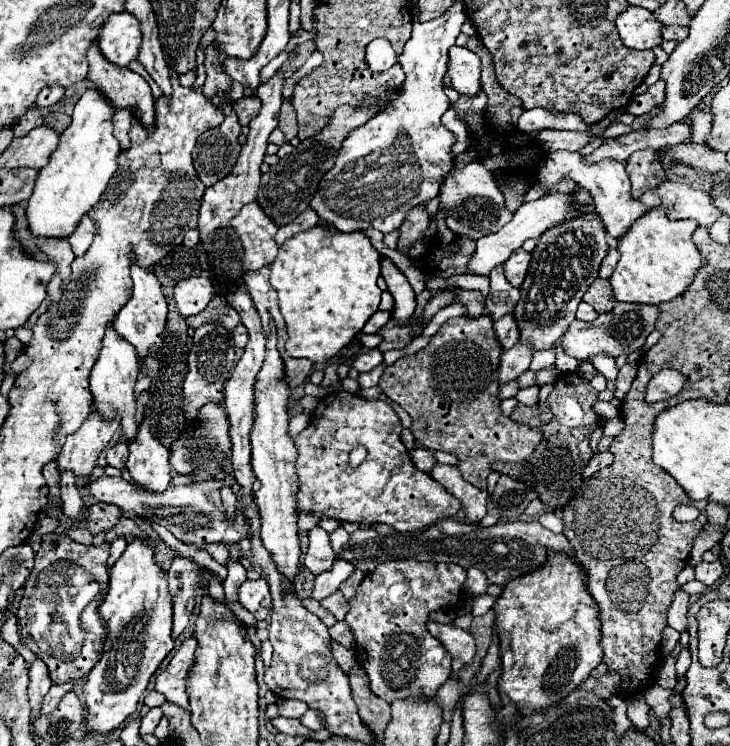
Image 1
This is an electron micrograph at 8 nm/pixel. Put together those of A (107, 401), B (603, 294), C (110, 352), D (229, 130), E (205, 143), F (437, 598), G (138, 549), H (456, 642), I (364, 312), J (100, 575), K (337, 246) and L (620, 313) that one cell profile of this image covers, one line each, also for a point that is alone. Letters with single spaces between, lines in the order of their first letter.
A C
B
D E
F
G
H
I K
J
L

